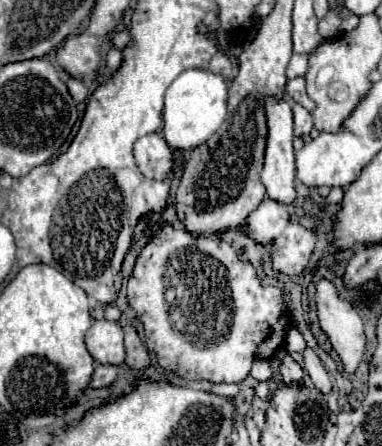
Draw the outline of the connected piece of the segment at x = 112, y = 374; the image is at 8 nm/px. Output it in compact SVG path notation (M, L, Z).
M97 364L97 366L95 366L95 372L93 372L93 376L91 376L89 386L91 386L91 388L103 388L103 386L113 384L115 378L117 378L117 366Z

